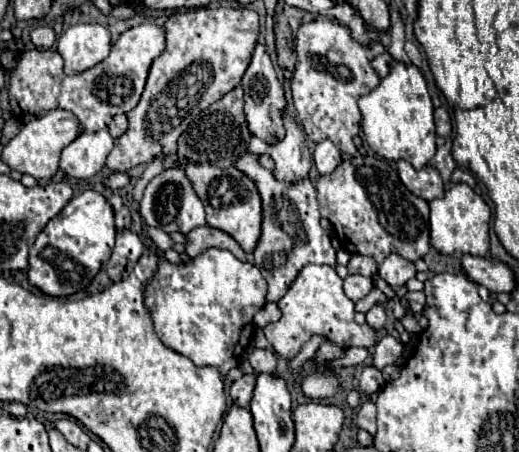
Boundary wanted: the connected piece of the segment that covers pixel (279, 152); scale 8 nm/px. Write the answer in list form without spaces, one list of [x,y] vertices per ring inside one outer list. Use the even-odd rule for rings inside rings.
[[[283,115],[283,121],[287,133],[277,145],[267,145],[261,139],[253,137],[251,143],[247,145],[247,151],[255,155],[269,153],[271,159],[275,161],[273,169],[275,179],[283,183],[299,183],[299,179],[309,177],[313,165],[312,154],[305,141],[305,133],[297,127],[297,123],[289,115]]]

